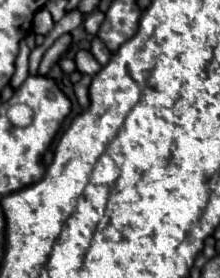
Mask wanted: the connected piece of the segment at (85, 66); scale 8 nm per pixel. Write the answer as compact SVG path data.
M77 52L75 64L77 64L77 70L79 70L79 72L89 74L89 76L95 76L97 70L101 68L101 64L91 56L91 52Z

